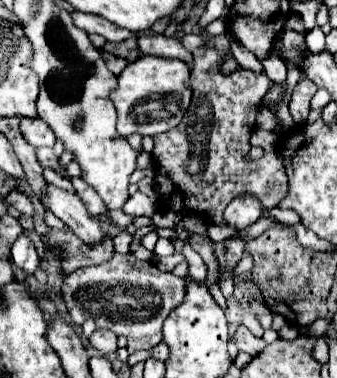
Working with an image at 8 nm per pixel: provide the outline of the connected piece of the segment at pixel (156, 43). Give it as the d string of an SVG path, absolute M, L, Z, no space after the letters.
M162 34L142 36L142 38L138 38L138 46L140 46L142 54L152 54L152 56L160 56L160 58L176 58L186 64L192 62L192 54L176 38L166 38Z

